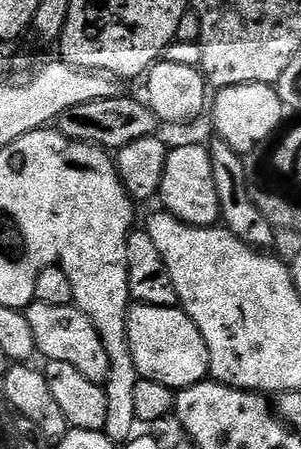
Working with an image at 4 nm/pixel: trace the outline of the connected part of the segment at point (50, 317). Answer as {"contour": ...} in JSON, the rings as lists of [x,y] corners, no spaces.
{"contour":[[[31,302],[24,311],[29,327],[32,328],[32,336],[36,340],[38,354],[46,362],[59,362],[60,364],[72,364],[76,372],[88,376],[88,380],[105,384],[110,371],[108,352],[104,348],[104,340],[100,340],[100,332],[84,316],[84,312],[77,306],[65,306],[55,308],[52,304],[40,304]]]}

